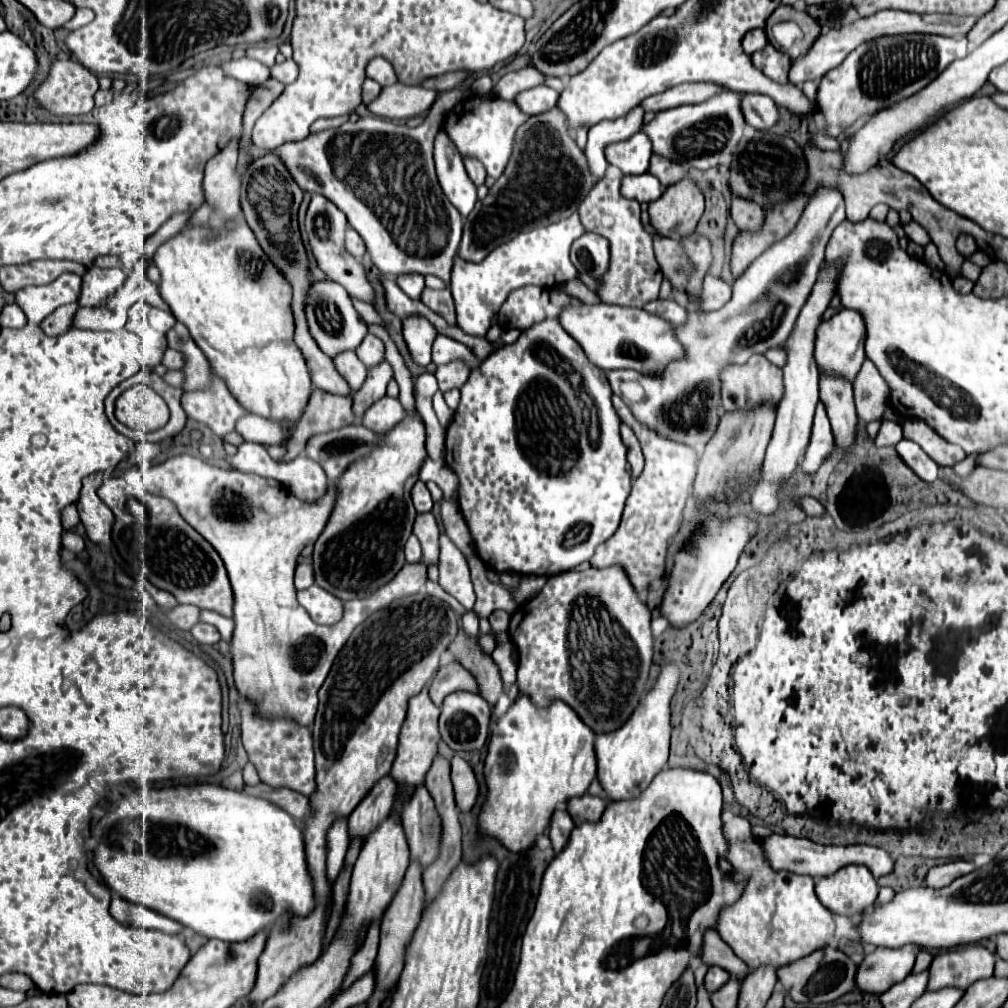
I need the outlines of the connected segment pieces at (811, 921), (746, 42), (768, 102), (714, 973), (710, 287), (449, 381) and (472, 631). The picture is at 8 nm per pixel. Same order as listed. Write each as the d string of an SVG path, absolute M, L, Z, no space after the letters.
M734 816L732 820L724 822L722 832L724 832L724 838L728 844L726 860L732 866L732 878L738 884L746 882L740 900L734 902L732 906L722 906L722 910L718 912L718 918L716 918L716 930L718 930L720 938L734 950L734 954L740 960L744 960L748 968L758 968L760 964L768 964L768 962L782 966L782 964L790 964L798 958L804 958L804 956L812 954L814 950L818 950L820 946L824 946L826 938L834 934L834 920L832 920L832 912L826 906L822 906L820 900L816 898L812 876L798 876L788 870L770 868L762 854L760 838L756 838L752 834L752 824L744 816Z
M750 30L742 40L742 48L744 48L746 56L752 56L754 52L762 50L766 44L768 44L768 38L766 38L764 30Z
M746 94L742 100L742 112L746 122L756 130L770 130L780 120L776 102L764 94Z
M710 966L704 984L706 984L706 988L708 988L710 992L716 992L718 988L722 988L722 986L728 982L728 978L730 978L730 974L728 974L724 968L720 968L720 966Z
M706 276L704 278L704 290L702 290L702 310L712 312L712 310L720 310L732 296L732 286L726 284L720 278L714 276Z
M450 362L444 366L438 366L436 370L436 380L440 386L440 392L448 392L452 388L460 388L468 380L470 370L462 362Z
M474 610L464 612L462 624L464 624L464 630L466 630L468 636L478 636L478 616L476 616Z

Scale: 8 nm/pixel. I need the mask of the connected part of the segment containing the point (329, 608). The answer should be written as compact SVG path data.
M318 584L300 590L298 602L318 624L336 624L342 618L342 600L322 590Z

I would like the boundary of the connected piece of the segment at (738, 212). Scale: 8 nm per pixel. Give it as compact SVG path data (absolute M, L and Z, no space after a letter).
M734 198L732 202L732 208L730 208L730 214L732 214L732 220L734 224L746 232L756 232L762 228L762 222L764 222L764 210L750 202L750 200L742 200L742 198Z

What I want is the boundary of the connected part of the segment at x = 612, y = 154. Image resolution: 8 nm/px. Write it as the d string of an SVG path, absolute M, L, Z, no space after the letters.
M640 130L632 138L614 142L606 148L606 158L612 166L618 166L622 174L644 174L650 168L652 142Z

